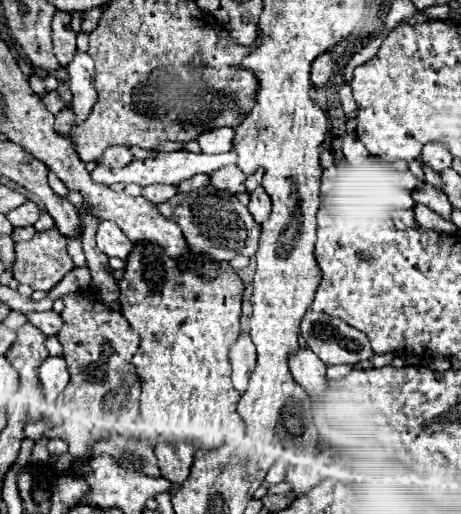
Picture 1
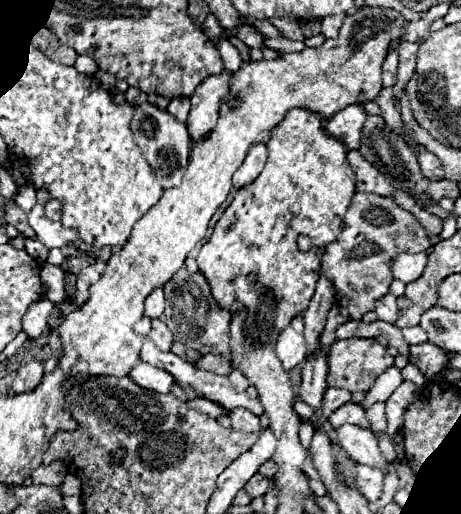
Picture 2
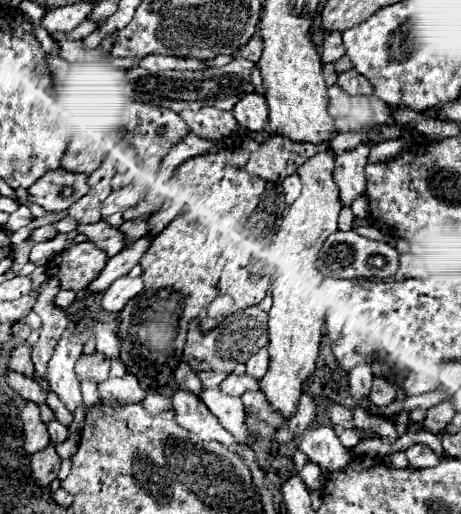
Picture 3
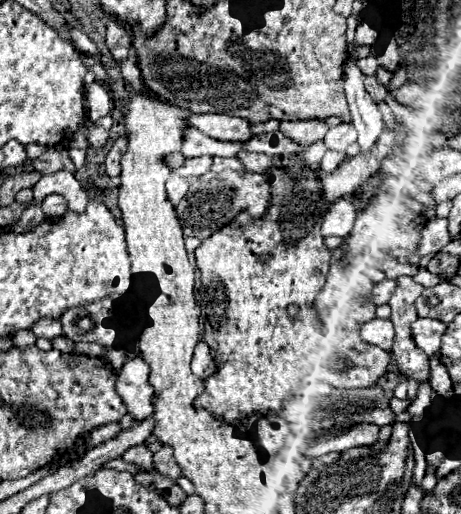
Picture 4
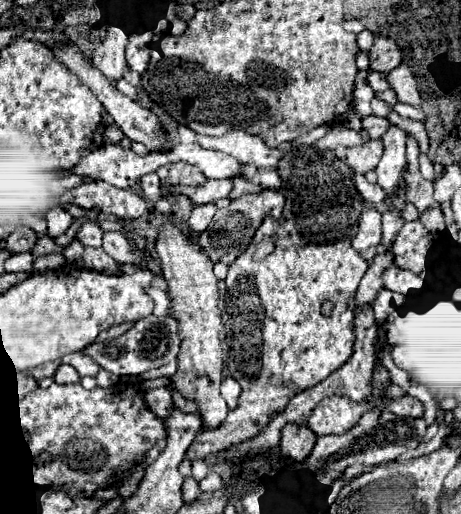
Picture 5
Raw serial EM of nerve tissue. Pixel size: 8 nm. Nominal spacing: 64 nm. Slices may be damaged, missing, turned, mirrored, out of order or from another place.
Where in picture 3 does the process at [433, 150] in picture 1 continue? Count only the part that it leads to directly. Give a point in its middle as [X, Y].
[419, 455]

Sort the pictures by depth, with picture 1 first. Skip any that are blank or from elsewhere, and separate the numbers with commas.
1, 2, 4, 3, 5

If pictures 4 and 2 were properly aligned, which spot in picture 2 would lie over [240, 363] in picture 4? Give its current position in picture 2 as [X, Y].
[282, 174]

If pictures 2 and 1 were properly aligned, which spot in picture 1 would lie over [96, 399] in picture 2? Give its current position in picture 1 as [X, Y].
[250, 92]

